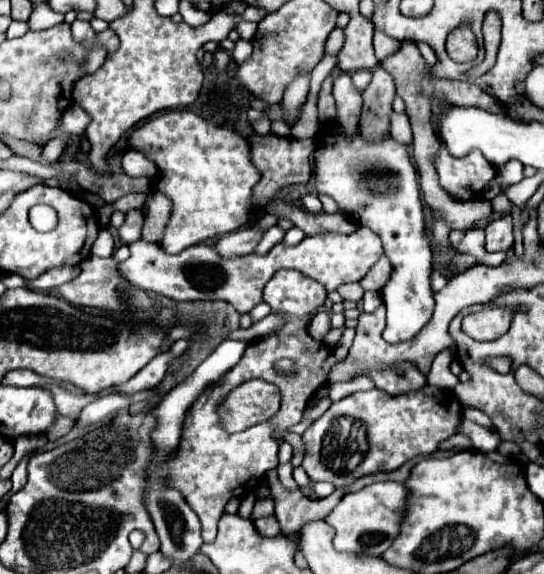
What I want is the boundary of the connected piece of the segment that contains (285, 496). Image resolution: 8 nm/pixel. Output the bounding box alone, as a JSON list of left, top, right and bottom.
[266,469,342,535]

